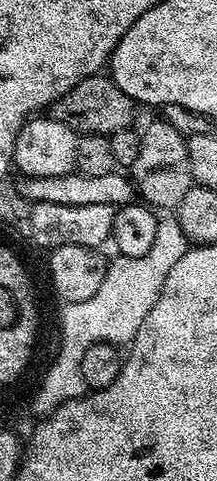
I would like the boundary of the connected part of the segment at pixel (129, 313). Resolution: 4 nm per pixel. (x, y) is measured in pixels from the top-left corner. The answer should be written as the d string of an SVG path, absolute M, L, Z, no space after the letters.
M160 216L157 223L157 235L153 238L153 247L140 257L116 256L107 266L105 283L97 295L85 299L85 303L66 303L63 308L63 334L59 337L59 354L55 362L42 374L41 389L33 394L33 406L39 411L61 407L63 398L79 393L83 383L81 379L81 355L93 343L108 341L110 345L126 346L137 335L145 315L153 311L153 303L163 294L165 279L173 271L177 259L185 255L189 242L185 231L181 231L178 216Z

